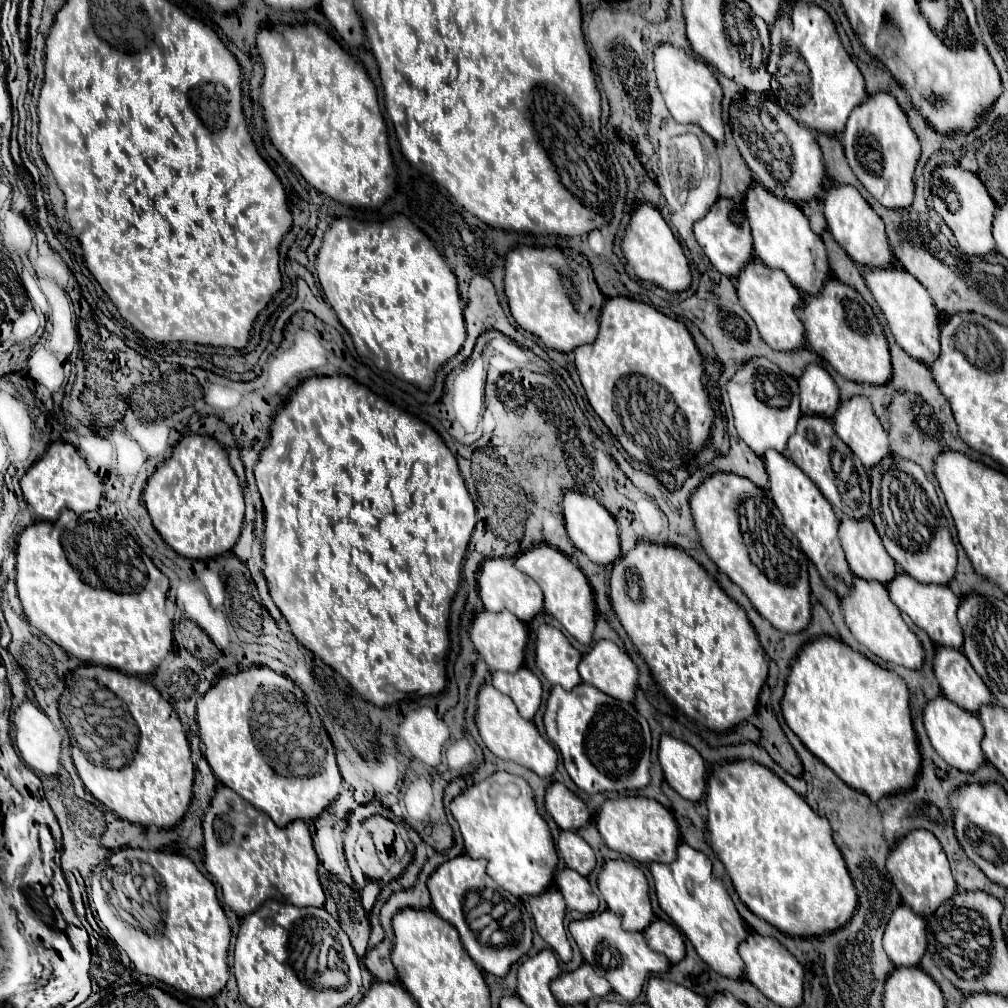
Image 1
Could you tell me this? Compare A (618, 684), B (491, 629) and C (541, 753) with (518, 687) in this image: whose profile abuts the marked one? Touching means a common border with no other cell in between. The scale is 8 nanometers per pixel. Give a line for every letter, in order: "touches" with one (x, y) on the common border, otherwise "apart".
A: apart
B: touches (506, 671)
C: touches (511, 699)

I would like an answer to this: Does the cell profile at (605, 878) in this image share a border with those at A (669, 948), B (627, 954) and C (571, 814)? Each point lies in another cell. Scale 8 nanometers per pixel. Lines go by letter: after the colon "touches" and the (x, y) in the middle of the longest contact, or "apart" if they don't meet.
A: touches (648, 925)
B: touches (620, 922)
C: apart

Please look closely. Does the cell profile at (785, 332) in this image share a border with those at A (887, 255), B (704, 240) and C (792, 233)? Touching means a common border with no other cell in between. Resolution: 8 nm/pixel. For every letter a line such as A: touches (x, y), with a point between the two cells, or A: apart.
A: apart
B: touches (744, 267)
C: touches (781, 271)

